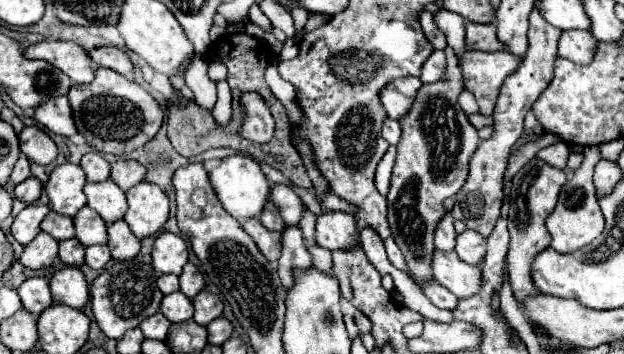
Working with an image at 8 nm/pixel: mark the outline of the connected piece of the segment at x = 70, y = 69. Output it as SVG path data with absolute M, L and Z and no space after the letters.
M38 42L24 50L26 58L46 60L60 68L64 74L70 76L72 82L88 84L94 80L96 64L92 64L88 52L74 44L74 42Z

